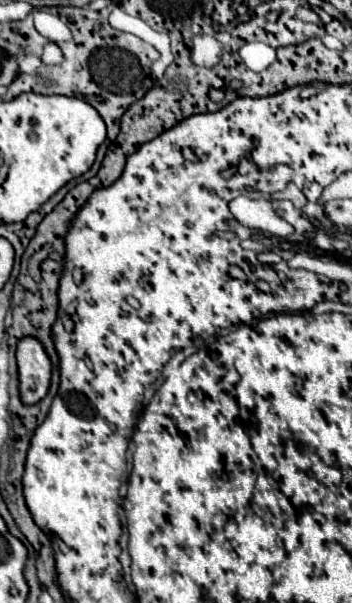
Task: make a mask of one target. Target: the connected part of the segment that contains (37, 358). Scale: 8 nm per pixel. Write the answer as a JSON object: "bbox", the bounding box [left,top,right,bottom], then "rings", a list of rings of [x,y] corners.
{"bbox":[16,341,50,405],"rings":[[[20,341],[16,349],[20,401],[24,405],[38,403],[50,385],[50,359],[40,341]]]}

